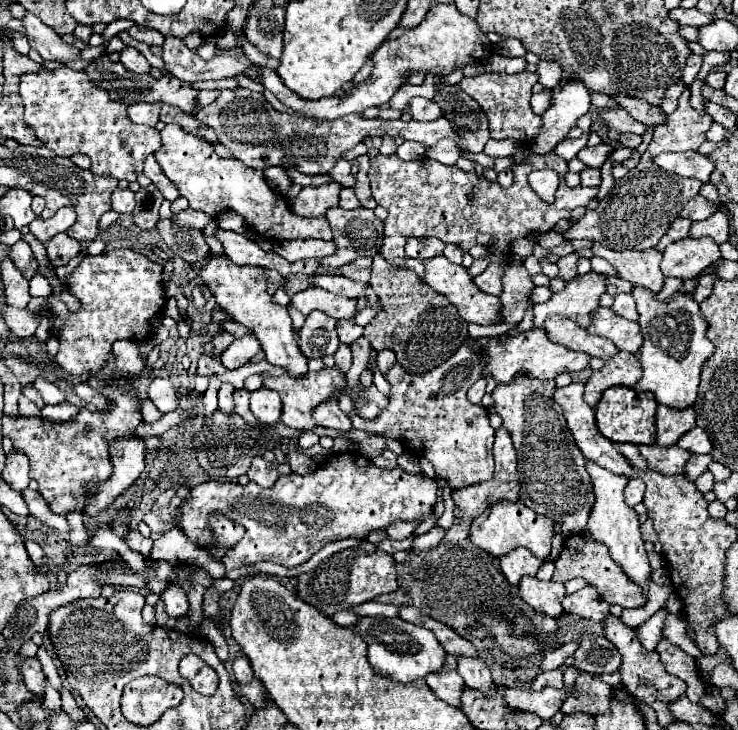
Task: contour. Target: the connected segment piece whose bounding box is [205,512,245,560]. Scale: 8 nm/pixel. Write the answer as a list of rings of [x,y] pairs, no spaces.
[[[211,512],[209,528],[211,528],[215,544],[205,550],[211,554],[213,560],[221,560],[225,556],[225,552],[231,550],[235,546],[235,542],[239,542],[243,538],[243,532],[245,532],[243,526],[239,526],[237,522],[227,518],[223,512]]]

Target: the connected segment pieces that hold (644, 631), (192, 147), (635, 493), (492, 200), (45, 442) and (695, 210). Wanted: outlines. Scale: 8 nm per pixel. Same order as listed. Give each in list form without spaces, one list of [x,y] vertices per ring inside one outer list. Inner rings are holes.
[[[661,608],[657,614],[653,614],[645,624],[641,624],[637,628],[637,634],[639,634],[639,640],[641,644],[647,648],[647,650],[655,650],[659,638],[661,638],[661,630],[665,626],[665,618],[667,618],[667,608]]]
[[[165,124],[161,130],[161,148],[155,152],[155,158],[159,166],[163,168],[165,176],[177,186],[179,194],[187,198],[189,206],[193,210],[201,210],[215,220],[219,220],[225,212],[237,212],[245,218],[245,224],[261,234],[263,238],[269,238],[273,242],[285,242],[285,240],[307,240],[307,238],[319,238],[319,240],[331,240],[333,232],[325,216],[313,216],[305,218],[291,210],[285,196],[271,190],[265,176],[257,168],[249,168],[241,164],[235,158],[221,158],[213,144],[207,142],[201,136],[195,136],[191,132],[185,132],[177,124]]]
[[[635,478],[635,480],[629,480],[629,484],[625,486],[625,502],[629,506],[635,506],[643,500],[643,494],[645,494],[645,484],[643,480]]]
[[[555,152],[545,156],[531,154],[514,165],[515,182],[509,188],[501,188],[497,182],[477,178],[475,172],[463,172],[457,166],[445,166],[431,158],[405,162],[395,154],[373,156],[369,168],[371,192],[375,202],[389,212],[381,246],[383,258],[393,266],[401,266],[405,258],[403,246],[409,236],[437,236],[445,244],[459,244],[465,252],[475,244],[507,252],[515,238],[529,236],[531,232],[549,232],[561,218],[569,220],[575,208],[587,206],[599,192],[599,188],[569,188],[565,184],[567,162]],[[541,168],[551,168],[559,174],[561,182],[553,204],[547,204],[527,182],[529,172]],[[471,192],[475,194],[473,198],[469,196]]]
[[[117,340],[113,346],[119,378],[113,378],[107,386],[101,388],[101,394],[107,400],[107,408],[101,412],[91,412],[81,408],[77,416],[67,422],[51,422],[47,418],[23,418],[23,416],[3,416],[3,436],[11,438],[15,450],[29,458],[31,478],[39,482],[39,492],[49,502],[55,514],[83,512],[91,496],[85,490],[85,484],[101,484],[111,476],[111,456],[109,446],[119,438],[137,438],[135,430],[143,424],[139,398],[133,390],[125,392],[123,388],[133,386],[133,380],[143,372],[145,362],[133,340]]]
[[[697,194],[695,198],[691,198],[691,200],[685,204],[685,208],[681,210],[679,216],[683,216],[683,218],[693,218],[693,220],[697,222],[697,220],[705,220],[705,218],[711,216],[715,210],[717,210],[717,206],[715,206],[713,202],[709,202],[709,200],[703,198],[701,194]]]

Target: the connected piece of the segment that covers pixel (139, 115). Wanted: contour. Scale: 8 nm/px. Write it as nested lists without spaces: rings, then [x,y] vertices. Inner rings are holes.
[[[131,104],[127,108],[127,116],[135,122],[135,124],[147,124],[147,126],[155,126],[159,122],[159,104]]]

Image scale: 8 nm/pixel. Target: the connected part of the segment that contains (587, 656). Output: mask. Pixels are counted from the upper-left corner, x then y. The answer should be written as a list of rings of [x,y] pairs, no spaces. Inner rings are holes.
[[[587,632],[587,634],[581,634],[577,642],[579,642],[579,648],[573,654],[575,668],[589,672],[589,674],[617,672],[621,658],[615,646],[611,646],[611,642],[605,636]]]

